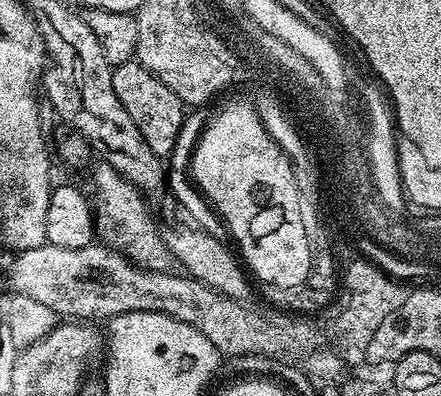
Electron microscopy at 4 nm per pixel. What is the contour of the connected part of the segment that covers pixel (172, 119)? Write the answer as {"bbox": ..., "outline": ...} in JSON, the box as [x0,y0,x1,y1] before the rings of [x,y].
{"bbox":[113,58,187,157],"outline":[[[135,58],[116,65],[113,68],[113,85],[119,102],[123,102],[123,110],[131,114],[135,126],[139,126],[139,134],[143,134],[143,142],[152,150],[154,156],[168,157],[179,138],[180,128],[187,115],[187,106],[168,86],[163,86],[151,70],[147,70]]]}

